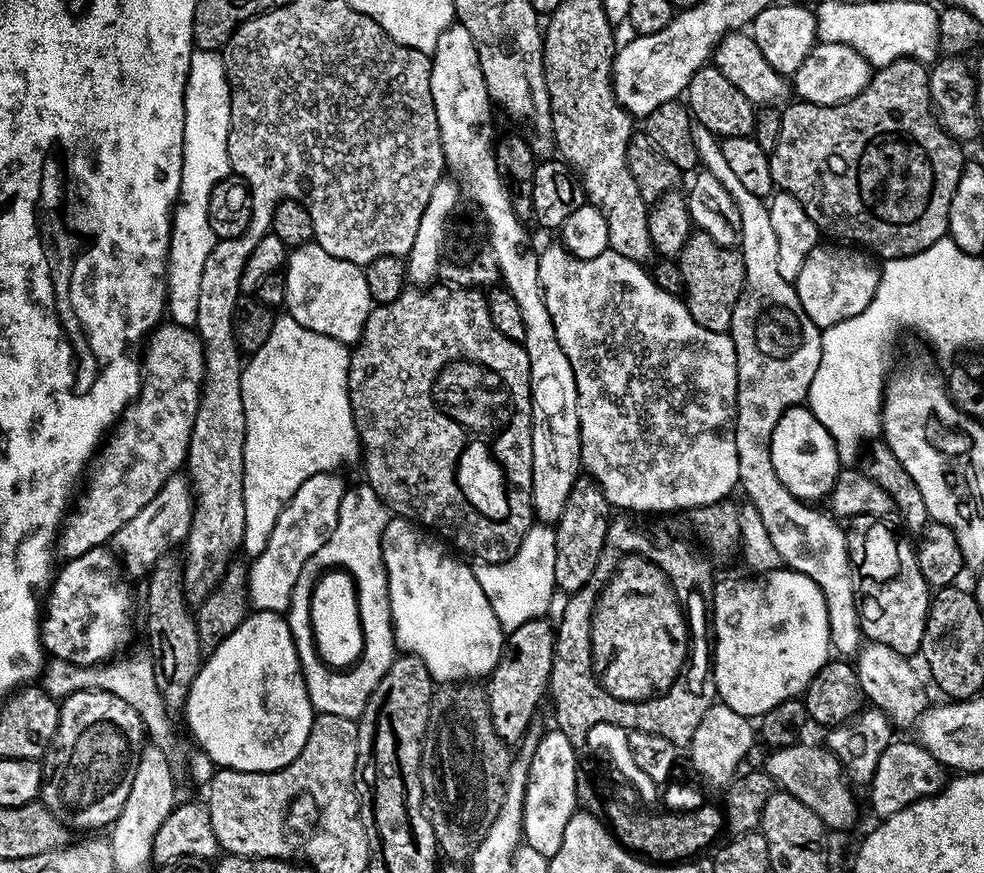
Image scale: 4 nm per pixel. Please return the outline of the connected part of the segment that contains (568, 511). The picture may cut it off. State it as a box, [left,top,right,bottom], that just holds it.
[554,478,610,594]

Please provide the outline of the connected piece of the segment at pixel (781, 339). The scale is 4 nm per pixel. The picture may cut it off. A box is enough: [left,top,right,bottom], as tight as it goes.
[692,126,866,658]

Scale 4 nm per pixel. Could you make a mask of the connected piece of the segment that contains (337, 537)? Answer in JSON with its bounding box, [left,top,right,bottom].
[286,482,398,720]

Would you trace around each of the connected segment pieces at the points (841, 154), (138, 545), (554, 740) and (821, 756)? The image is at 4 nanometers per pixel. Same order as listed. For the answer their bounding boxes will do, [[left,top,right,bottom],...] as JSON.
[[768,59,966,260],[111,475,193,577],[523,730,578,857],[763,742,856,828]]

